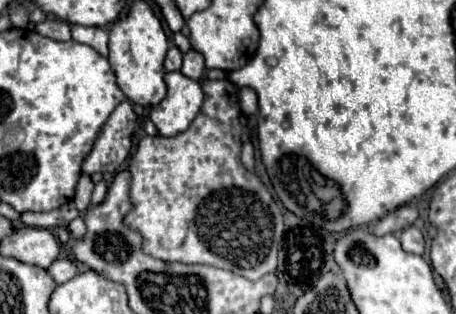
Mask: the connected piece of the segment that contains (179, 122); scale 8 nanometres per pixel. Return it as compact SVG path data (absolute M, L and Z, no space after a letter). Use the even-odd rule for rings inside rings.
M180 71L164 75L168 93L150 109L150 119L162 137L174 137L190 127L192 119L200 111L204 93L198 81L184 77Z

